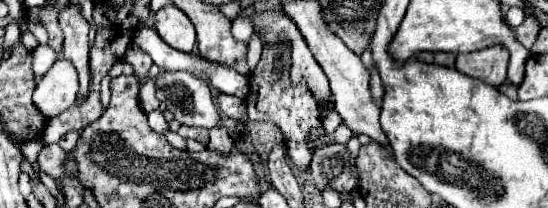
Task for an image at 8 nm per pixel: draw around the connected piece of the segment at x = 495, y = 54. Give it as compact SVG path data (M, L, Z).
M495 45L473 53L459 53L455 67L469 77L499 87L507 79L507 63L509 63L507 49Z

